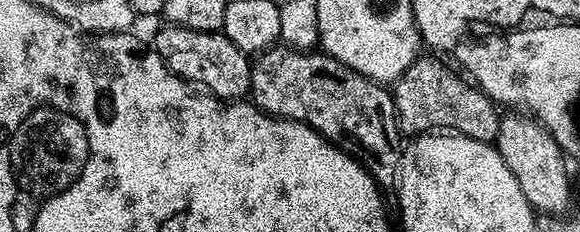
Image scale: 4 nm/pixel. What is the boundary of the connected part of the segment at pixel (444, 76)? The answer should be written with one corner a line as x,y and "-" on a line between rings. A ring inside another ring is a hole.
423,54
416,58
409,70
405,70
405,74
395,81
393,95
395,121
404,137
414,138
432,130
450,130
470,140
489,144
495,141
499,133
501,112
496,101
487,97
470,79
464,78
438,55

